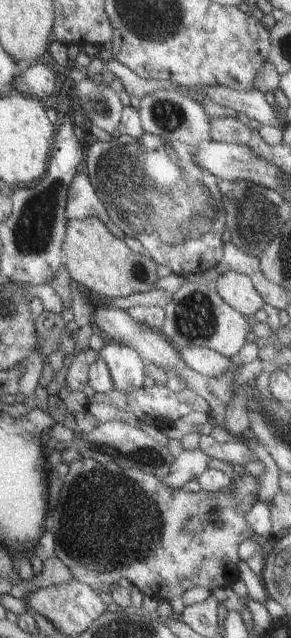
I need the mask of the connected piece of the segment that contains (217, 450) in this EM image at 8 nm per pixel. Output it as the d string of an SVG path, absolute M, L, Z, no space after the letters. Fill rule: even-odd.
M199 435L198 449L208 453L210 457L225 461L226 463L242 465L256 457L246 447L246 443L240 443L238 439L232 438L229 441L220 443L210 435Z

